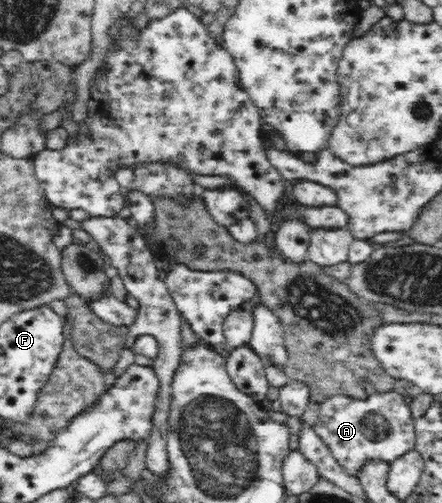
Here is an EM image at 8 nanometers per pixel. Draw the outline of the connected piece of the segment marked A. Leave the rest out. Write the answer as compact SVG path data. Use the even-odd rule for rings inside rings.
M401 390L372 392L366 399L356 399L348 395L336 395L320 404L320 414L314 424L316 433L330 446L334 458L351 480L360 481L364 468L370 462L381 462L390 466L415 451L417 438L415 419L411 406L404 400Z

